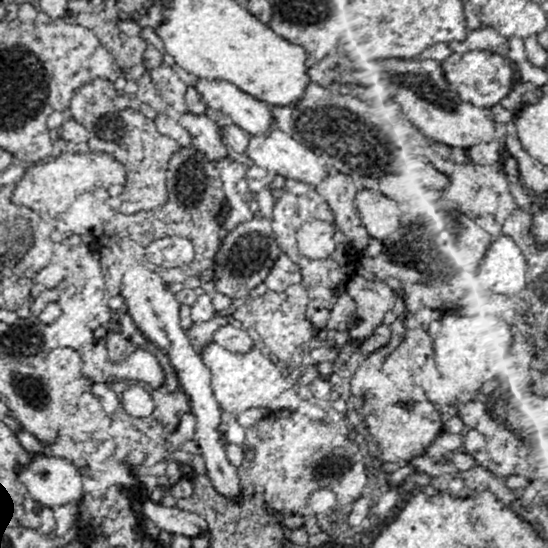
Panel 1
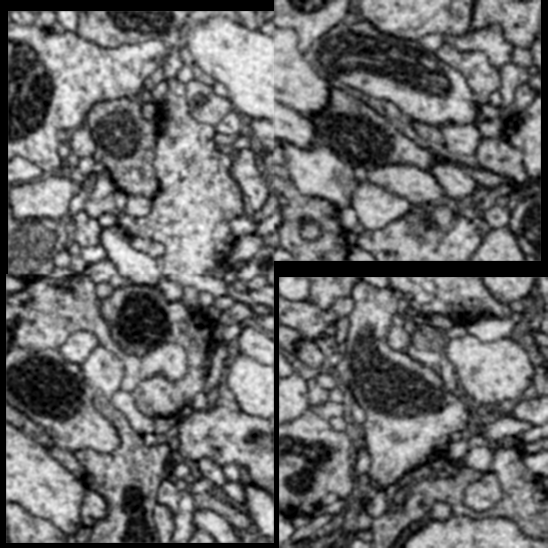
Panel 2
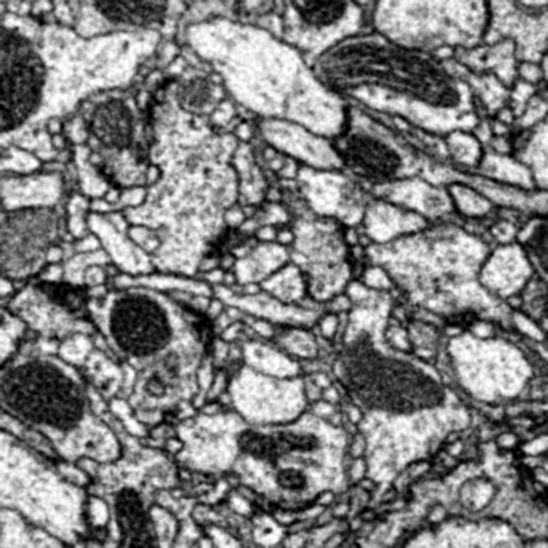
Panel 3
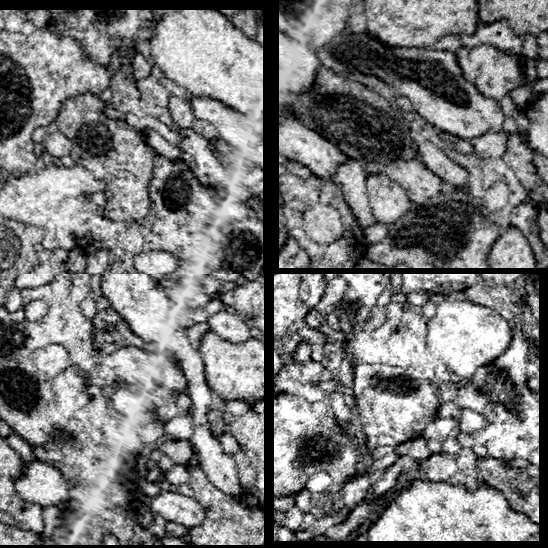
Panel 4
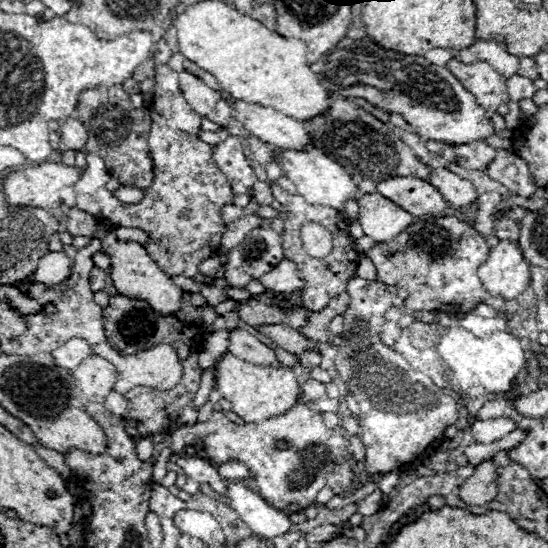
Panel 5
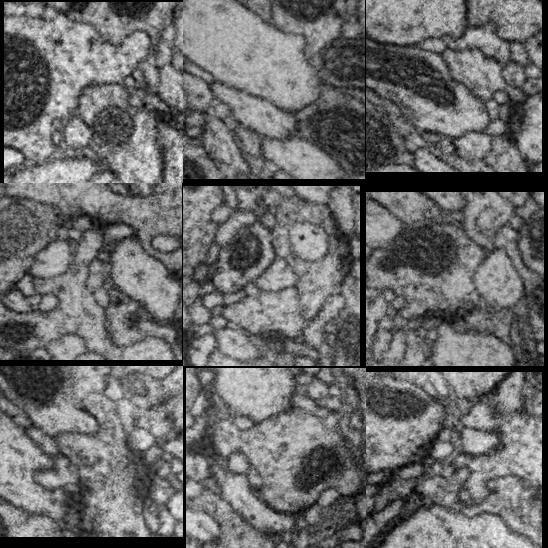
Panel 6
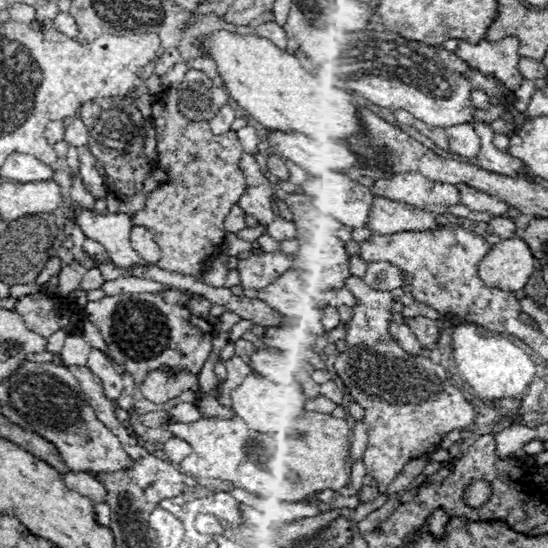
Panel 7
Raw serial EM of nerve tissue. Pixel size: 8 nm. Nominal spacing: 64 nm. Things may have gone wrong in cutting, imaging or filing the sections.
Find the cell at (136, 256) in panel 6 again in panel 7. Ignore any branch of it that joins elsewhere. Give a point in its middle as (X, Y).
(113, 231)

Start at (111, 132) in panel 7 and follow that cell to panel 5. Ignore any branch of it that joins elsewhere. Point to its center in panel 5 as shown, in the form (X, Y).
(117, 132)

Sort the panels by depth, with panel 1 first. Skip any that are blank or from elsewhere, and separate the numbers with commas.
1, 4, 6, 5, 2, 3, 7

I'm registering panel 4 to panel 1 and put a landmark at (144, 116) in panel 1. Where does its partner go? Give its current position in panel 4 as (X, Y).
(128, 127)

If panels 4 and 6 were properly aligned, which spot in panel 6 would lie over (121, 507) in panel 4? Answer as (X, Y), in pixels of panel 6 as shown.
(129, 506)

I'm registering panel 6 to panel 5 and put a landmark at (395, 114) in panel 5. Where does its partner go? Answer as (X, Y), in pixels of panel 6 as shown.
(389, 103)

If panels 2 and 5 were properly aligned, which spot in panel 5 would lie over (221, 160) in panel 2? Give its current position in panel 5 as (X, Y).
(213, 149)

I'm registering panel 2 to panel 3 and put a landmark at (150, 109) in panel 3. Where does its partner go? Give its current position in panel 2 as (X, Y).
(158, 120)

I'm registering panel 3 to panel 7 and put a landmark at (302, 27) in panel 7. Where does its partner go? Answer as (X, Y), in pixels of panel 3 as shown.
(302, 22)

